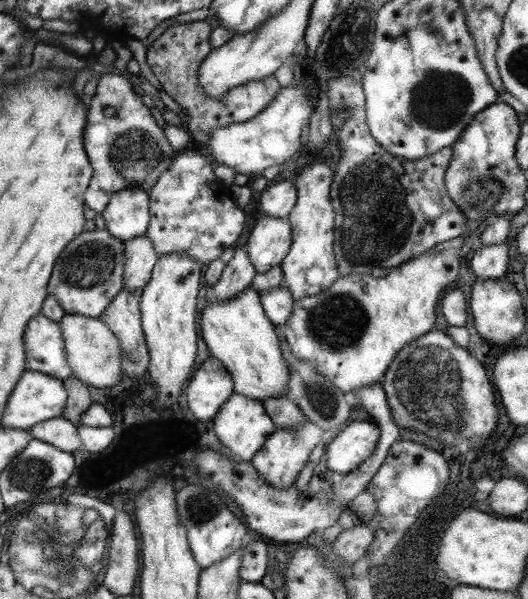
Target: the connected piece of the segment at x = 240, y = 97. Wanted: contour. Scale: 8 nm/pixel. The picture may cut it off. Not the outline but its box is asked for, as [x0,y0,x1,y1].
[146,19,281,143]

